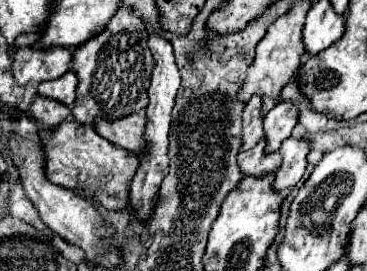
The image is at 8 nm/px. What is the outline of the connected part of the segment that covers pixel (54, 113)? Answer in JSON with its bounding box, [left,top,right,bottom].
[28,94,70,128]

